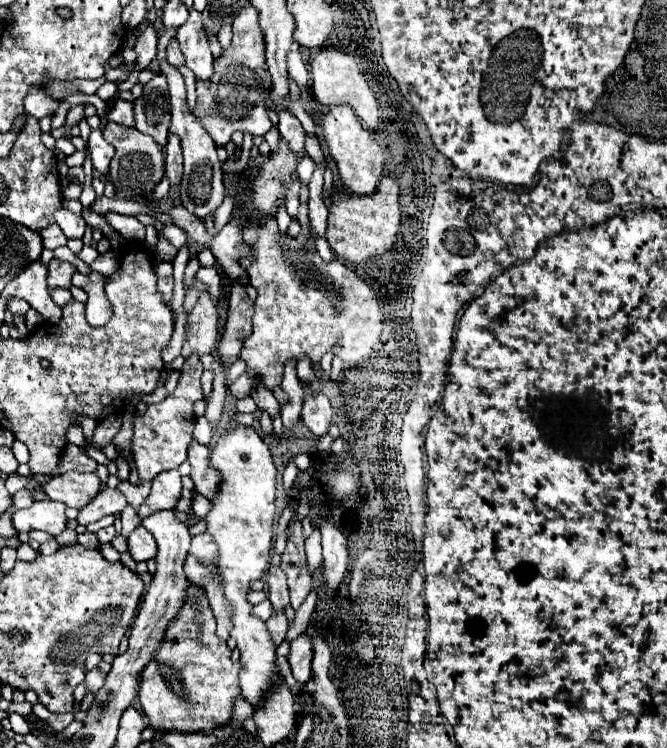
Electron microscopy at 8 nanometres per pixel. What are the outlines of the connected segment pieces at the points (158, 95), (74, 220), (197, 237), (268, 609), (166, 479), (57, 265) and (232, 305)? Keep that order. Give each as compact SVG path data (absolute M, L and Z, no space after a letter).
M157 74L143 86L143 96L135 100L135 122L137 130L153 136L153 140L165 148L167 130L171 124L171 106L169 90L165 76Z
M59 208L55 212L55 224L59 224L59 228L63 230L63 234L67 238L81 238L83 230L85 230L85 220L81 214L73 214L67 208Z
M175 206L167 212L171 216L171 222L183 230L187 230L189 234L189 244L197 244L201 248L209 248L211 238L207 236L207 230L203 226L203 220L191 212L187 212L187 208L183 206Z
M267 598L261 602L261 604L257 604L257 606L253 606L253 610L251 610L251 614L253 616L257 616L257 618L261 618L263 622L270 618L271 614L273 613L273 606Z
M179 470L161 472L153 484L145 502L139 506L139 516L145 518L159 510L173 510L181 496L181 474Z
M53 258L49 262L49 276L47 276L49 288L71 288L71 276L75 272L77 272L77 266L63 262L59 258Z
M233 284L229 296L229 316L225 324L225 334L219 342L219 358L225 366L231 366L241 352L245 336L251 332L253 318L253 300L247 296L243 284Z

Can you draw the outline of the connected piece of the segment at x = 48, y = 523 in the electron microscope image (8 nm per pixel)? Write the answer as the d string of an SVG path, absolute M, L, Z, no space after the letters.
M53 500L33 502L31 508L15 512L13 524L15 524L17 532L43 530L43 532L47 532L51 536L57 536L67 528L65 504L53 502Z

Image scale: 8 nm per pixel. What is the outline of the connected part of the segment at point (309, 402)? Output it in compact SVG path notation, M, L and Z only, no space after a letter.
M309 384L303 390L305 390L305 402L301 410L301 420L313 432L313 436L323 438L331 426L331 416L333 416L331 404L323 392L313 396L313 392L309 390Z

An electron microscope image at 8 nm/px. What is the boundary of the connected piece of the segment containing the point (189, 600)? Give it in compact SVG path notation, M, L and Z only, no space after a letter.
M189 584L185 602L165 628L159 650L139 676L139 702L149 724L159 732L201 732L223 726L233 716L233 700L239 694L239 662L231 662L231 650L215 634L215 618L203 588Z

